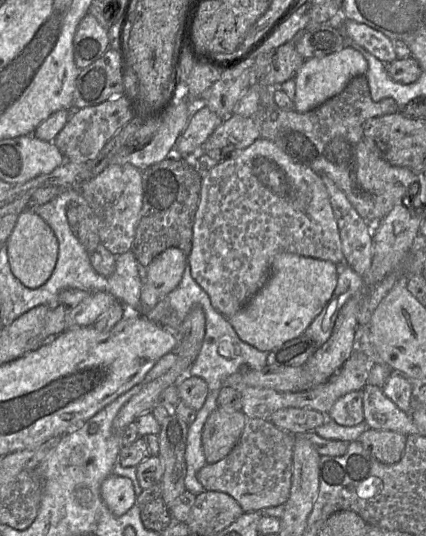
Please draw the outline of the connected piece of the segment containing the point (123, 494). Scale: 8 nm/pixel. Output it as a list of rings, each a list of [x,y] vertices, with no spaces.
[[[111,474],[101,485],[101,497],[112,514],[122,516],[135,505],[138,496],[129,478]]]

